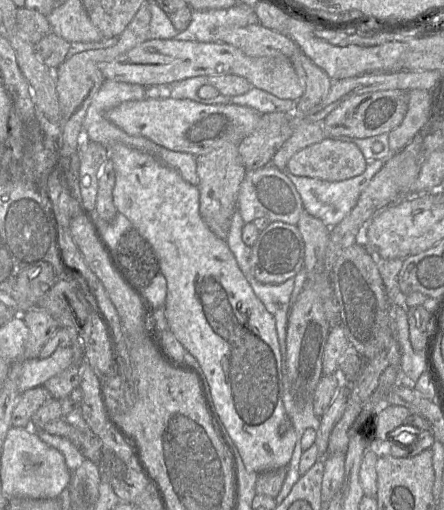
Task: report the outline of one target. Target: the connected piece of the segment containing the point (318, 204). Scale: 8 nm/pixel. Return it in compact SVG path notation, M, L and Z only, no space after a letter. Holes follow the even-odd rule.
M388 134L364 139L347 136L335 138L353 143L360 149L367 162L361 175L340 182L326 182L315 178L295 176L288 170L280 171L272 164L257 170L246 171L236 201L236 209L244 223L252 222L257 218L267 218L270 222L279 221L296 225L301 212L304 210L309 215L321 220L328 228L339 224L354 208L361 192L367 187L370 180L393 154L389 148ZM375 142L379 142L383 146L379 153L374 153L371 149Z

